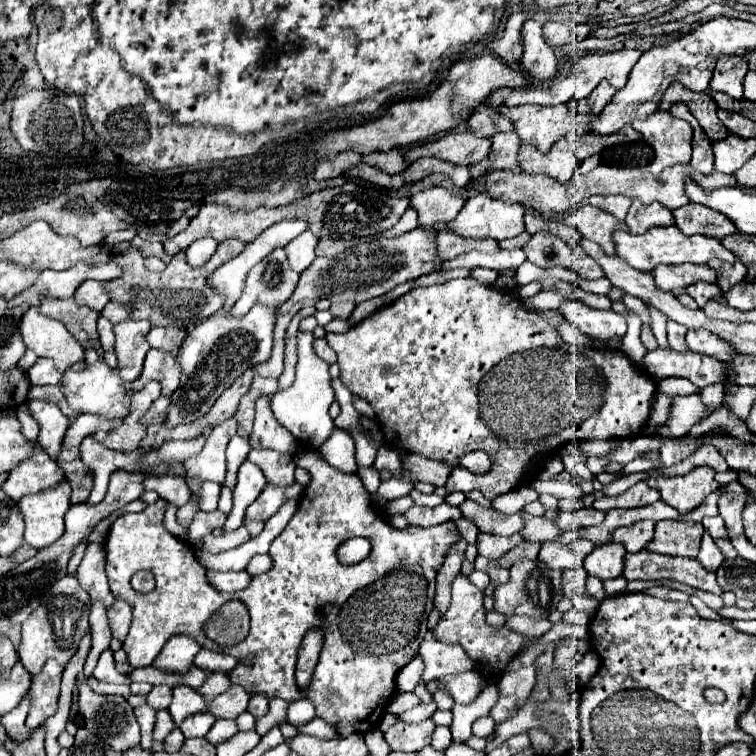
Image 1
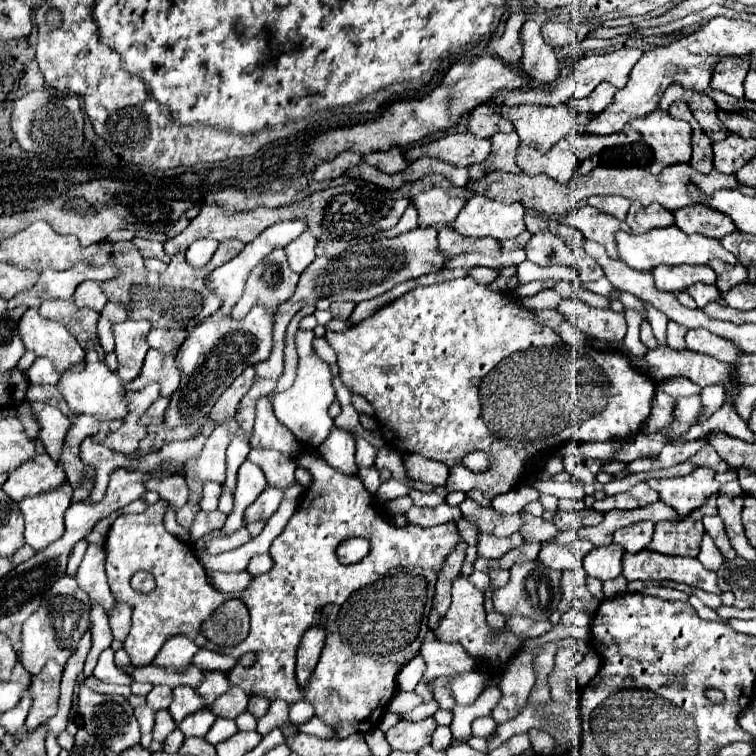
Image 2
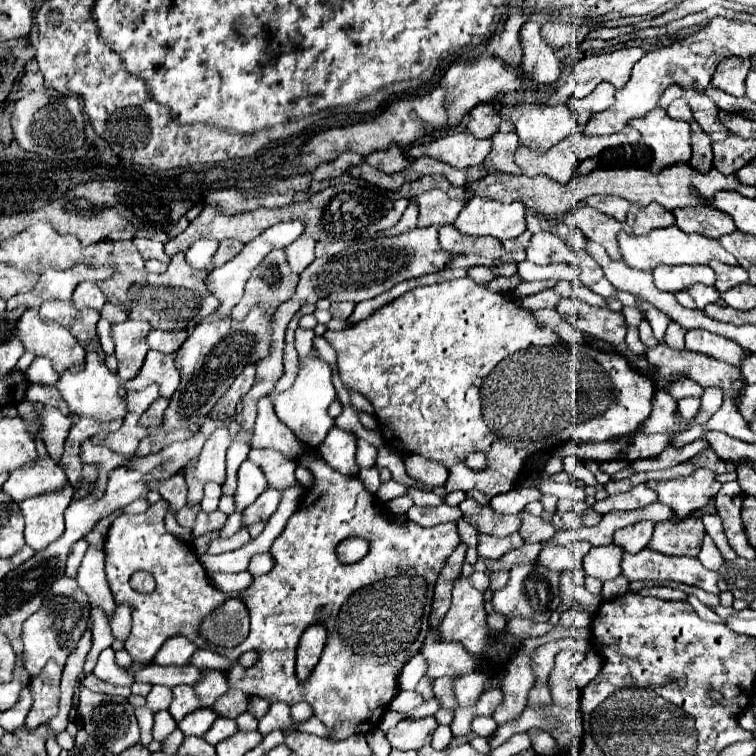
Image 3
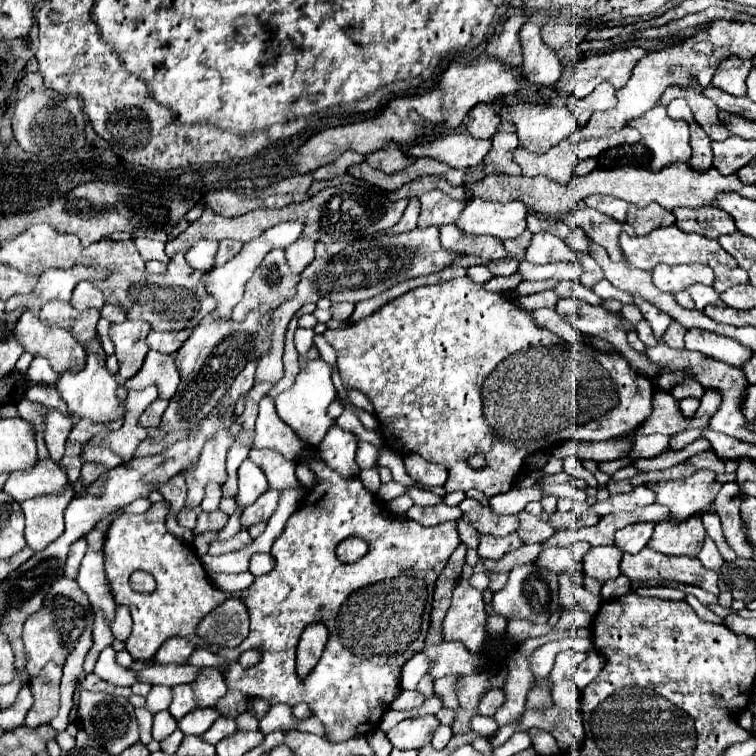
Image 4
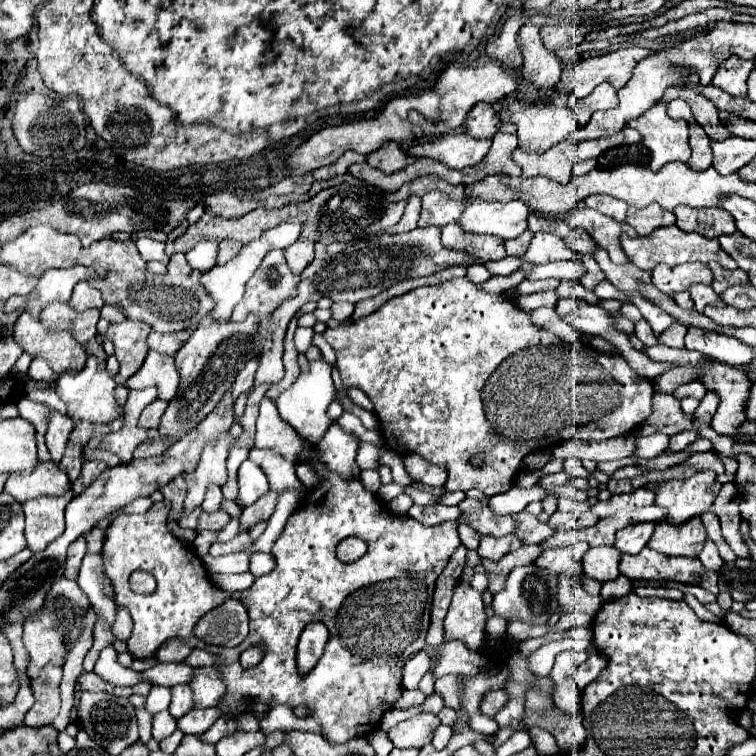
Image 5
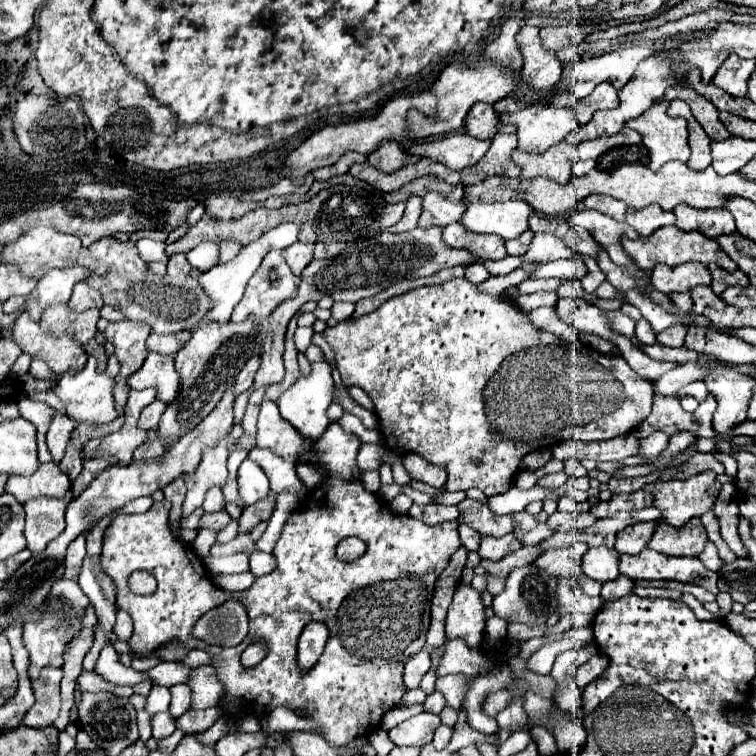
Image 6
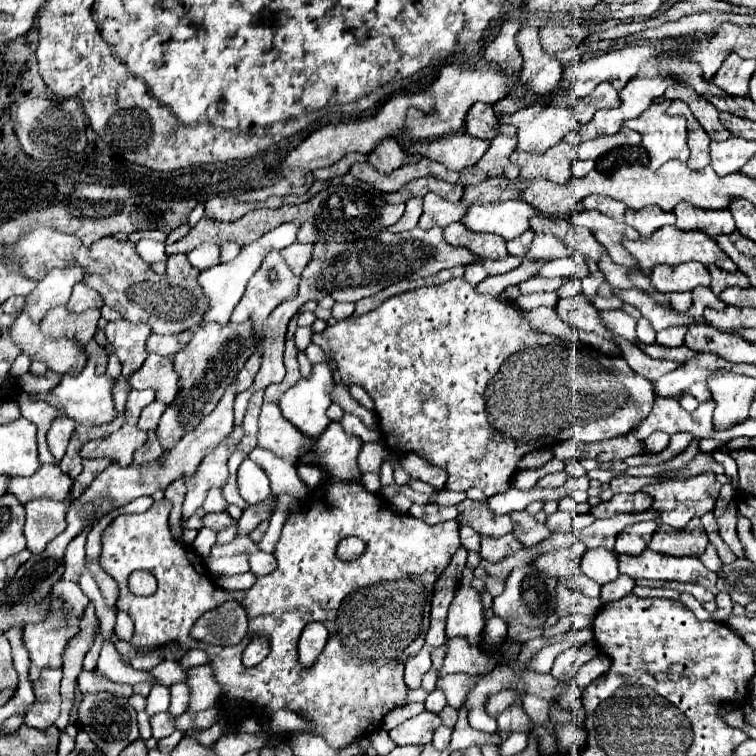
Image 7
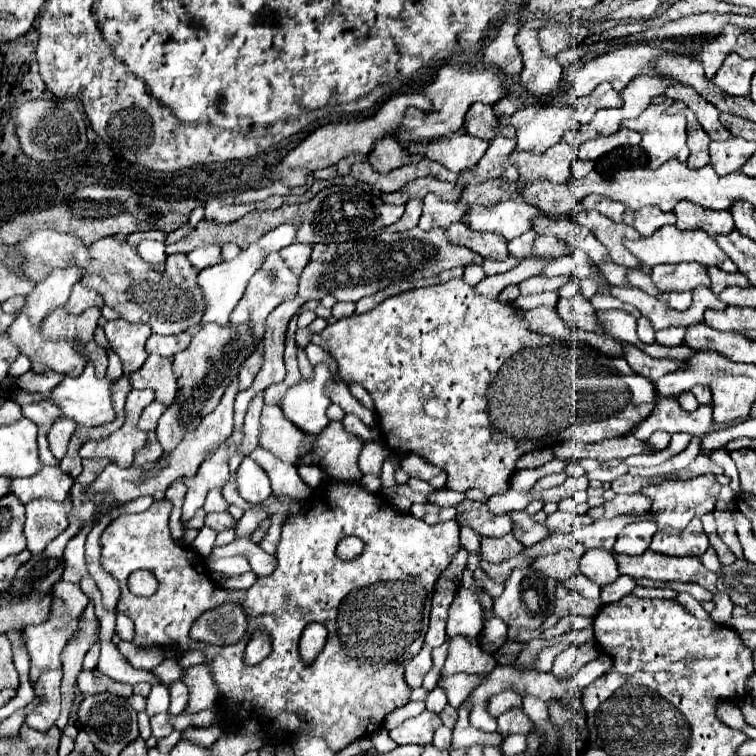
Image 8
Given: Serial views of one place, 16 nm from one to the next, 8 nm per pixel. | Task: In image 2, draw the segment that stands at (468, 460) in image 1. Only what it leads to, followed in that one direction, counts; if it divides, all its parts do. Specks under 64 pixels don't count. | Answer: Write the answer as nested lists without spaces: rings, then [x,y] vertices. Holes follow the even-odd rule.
[[[472,452],[464,458],[464,464],[468,468],[472,468],[474,472],[482,472],[486,466],[488,466],[488,458],[484,456],[484,452]]]

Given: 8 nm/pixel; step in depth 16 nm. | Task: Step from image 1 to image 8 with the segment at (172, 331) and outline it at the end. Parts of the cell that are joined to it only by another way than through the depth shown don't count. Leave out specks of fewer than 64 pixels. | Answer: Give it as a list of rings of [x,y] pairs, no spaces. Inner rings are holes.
[[[180,332],[174,336],[160,336],[160,334],[152,334],[146,342],[146,350],[150,354],[158,354],[164,358],[172,358],[174,354],[182,352],[188,344],[190,344],[190,332]]]

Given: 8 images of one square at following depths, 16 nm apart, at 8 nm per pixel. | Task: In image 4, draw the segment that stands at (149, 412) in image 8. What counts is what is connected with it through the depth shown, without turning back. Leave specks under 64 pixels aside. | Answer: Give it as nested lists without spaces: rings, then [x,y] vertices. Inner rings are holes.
[[[156,400],[156,402],[152,402],[144,412],[142,412],[142,416],[140,416],[140,426],[142,428],[152,428],[152,426],[158,426],[160,424],[160,418],[162,418],[162,414],[164,414],[164,410],[166,410],[166,406],[168,406],[168,402],[166,400]]]

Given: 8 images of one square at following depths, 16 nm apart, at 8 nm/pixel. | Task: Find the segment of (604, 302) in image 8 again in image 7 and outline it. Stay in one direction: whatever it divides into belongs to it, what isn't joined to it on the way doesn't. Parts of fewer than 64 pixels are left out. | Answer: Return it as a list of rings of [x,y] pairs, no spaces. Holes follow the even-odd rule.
[[[596,294],[596,296],[592,298],[592,306],[598,308],[598,310],[616,310],[616,308],[622,308],[624,304],[622,304],[620,298],[614,298],[614,296],[604,298],[604,296],[598,296],[598,294]]]

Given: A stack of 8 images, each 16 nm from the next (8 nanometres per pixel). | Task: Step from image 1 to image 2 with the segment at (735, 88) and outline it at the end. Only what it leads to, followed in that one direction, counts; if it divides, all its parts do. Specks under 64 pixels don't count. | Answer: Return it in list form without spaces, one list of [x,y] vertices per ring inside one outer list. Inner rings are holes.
[[[726,56],[716,66],[716,72],[712,76],[712,88],[722,90],[730,96],[742,98],[744,96],[744,78],[750,70],[750,60],[740,56]]]

